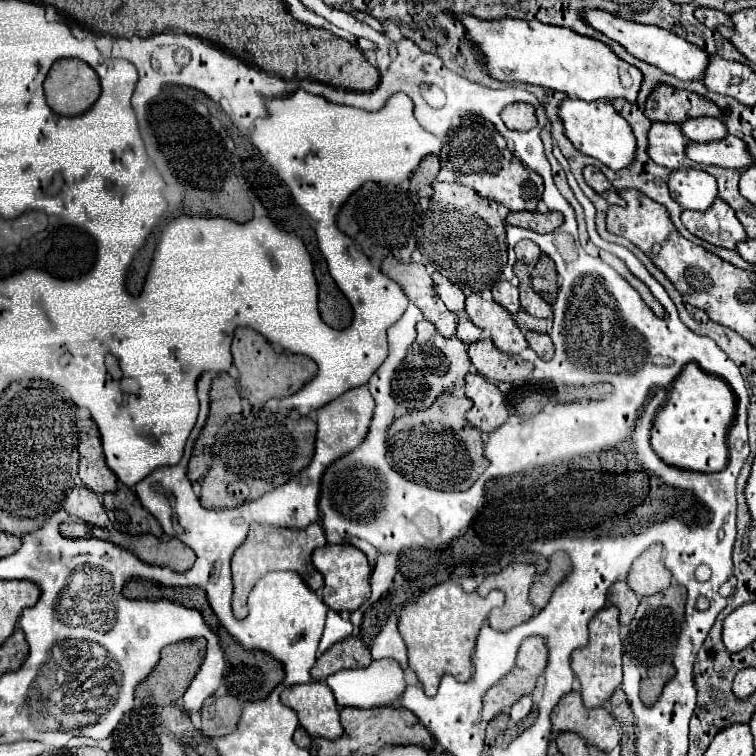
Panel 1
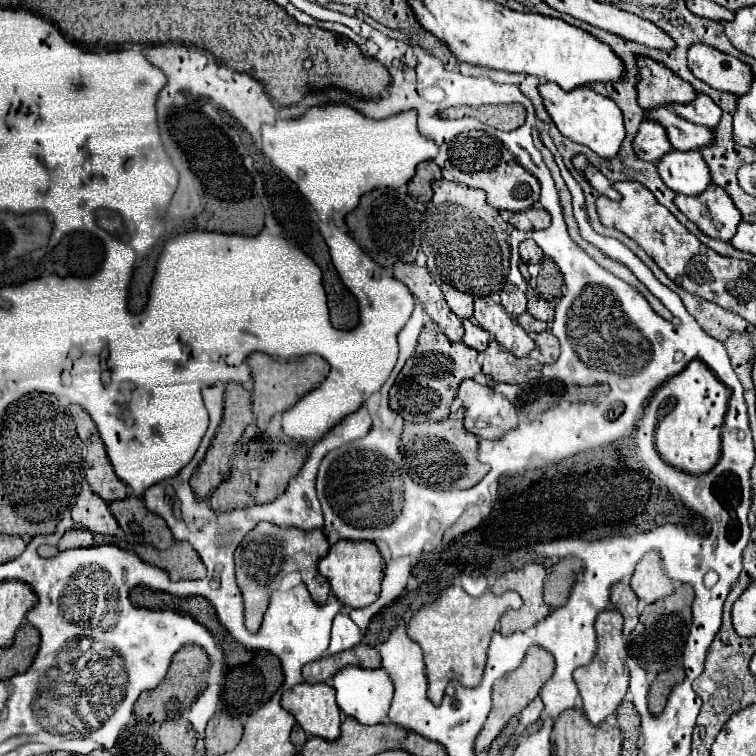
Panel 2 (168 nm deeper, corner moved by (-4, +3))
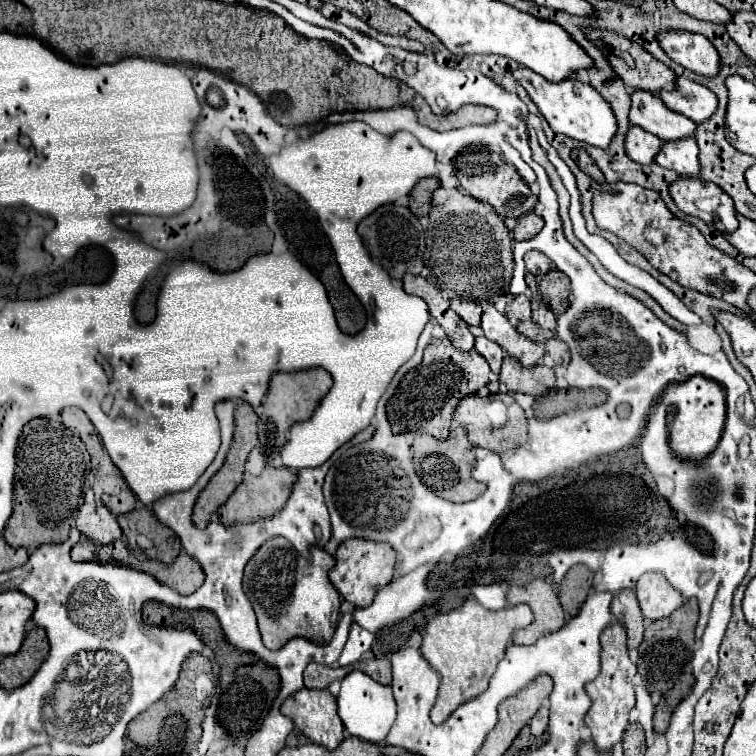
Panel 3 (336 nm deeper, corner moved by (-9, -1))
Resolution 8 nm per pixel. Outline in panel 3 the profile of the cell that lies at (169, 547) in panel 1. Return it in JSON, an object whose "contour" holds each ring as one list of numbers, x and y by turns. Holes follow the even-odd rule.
{"contour":[[181,552,177,560,169,566,157,562,157,560,143,560,139,562,137,570,151,574,161,584,173,588,179,594,193,594,205,580,205,574,197,560,193,560,189,554]]}

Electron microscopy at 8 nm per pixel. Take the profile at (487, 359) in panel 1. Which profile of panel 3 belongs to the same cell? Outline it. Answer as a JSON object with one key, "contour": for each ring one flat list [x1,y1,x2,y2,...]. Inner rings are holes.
{"contour":[[505,358,499,374,499,382,509,392,523,392,533,396,545,396,555,388,555,372,547,366,523,368,515,358]]}

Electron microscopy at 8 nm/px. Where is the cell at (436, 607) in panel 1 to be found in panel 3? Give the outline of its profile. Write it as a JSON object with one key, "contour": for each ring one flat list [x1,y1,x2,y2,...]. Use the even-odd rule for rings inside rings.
{"contour":[[467,598,461,608,455,608,447,614,437,614,423,634,423,646,421,654,429,662,431,668,435,668,441,676,439,696,431,710,433,724,445,722,461,704,481,694,489,678,493,676,499,660,505,656,505,648,511,640,511,634,519,628,525,628,533,622,533,612,525,606,513,606,505,608,505,616,501,618,499,612,491,612,483,608,473,598]]}

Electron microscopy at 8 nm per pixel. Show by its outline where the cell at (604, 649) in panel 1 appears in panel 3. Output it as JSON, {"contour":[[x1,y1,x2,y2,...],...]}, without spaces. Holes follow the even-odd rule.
{"contour":[[621,624,607,626,601,634,601,672,599,676,585,686,587,694,593,700,585,716,585,724,593,734,593,744,599,752,609,752,617,742,621,742,627,726,629,726,629,712,635,706,635,690,633,690,633,676,637,674,635,664,629,660,627,654,627,632]]}

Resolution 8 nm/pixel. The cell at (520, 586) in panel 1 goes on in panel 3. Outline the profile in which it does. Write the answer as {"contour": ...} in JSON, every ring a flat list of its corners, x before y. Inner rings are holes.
{"contour":[[533,580,527,586,511,586,507,592,507,602,511,606,527,604,535,620,531,626,517,632,557,632,565,624,563,608,557,600,557,590,549,580]]}

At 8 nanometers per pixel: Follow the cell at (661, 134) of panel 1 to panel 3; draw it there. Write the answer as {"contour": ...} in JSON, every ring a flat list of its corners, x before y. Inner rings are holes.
{"contour":[[631,126,629,132,625,134,625,154,635,160,637,164,651,164,653,158,657,156,663,140,657,136,645,132,643,128]]}

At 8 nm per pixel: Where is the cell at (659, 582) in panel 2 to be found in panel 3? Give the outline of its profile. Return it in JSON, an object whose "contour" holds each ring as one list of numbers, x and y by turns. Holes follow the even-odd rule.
{"contour":[[643,574,635,594,643,616,649,620,665,618,683,604,683,596,661,574]]}

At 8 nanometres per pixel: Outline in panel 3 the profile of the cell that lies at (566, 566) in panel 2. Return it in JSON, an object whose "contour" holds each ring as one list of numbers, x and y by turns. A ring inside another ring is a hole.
{"contour":[[575,566,565,574,559,586,559,602,569,618,573,618,577,610,581,610,581,604,587,600,587,578,589,584,593,584,593,572,585,566]]}

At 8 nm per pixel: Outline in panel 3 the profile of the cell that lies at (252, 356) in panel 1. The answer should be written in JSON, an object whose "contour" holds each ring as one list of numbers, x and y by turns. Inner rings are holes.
{"contour":[[311,368,301,372,277,372,271,378,267,398,263,402,263,416,259,418,259,452,265,458,275,458,287,444,287,432,293,424,305,422,313,416,321,398,329,392,333,378,323,368]]}

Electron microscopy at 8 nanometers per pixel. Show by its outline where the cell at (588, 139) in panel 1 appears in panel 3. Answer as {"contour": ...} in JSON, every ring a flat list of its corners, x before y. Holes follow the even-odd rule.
{"contour":[[517,68,513,70,515,80,527,90,529,98,535,102,543,118,549,122,553,132,565,134,569,138,587,142,597,148,607,148,611,138,617,132,617,120,613,116,611,106,603,100,603,96,589,84,583,84,575,78,561,80,561,84,553,84,551,80,545,80,545,76,539,76,537,72,529,68]]}

